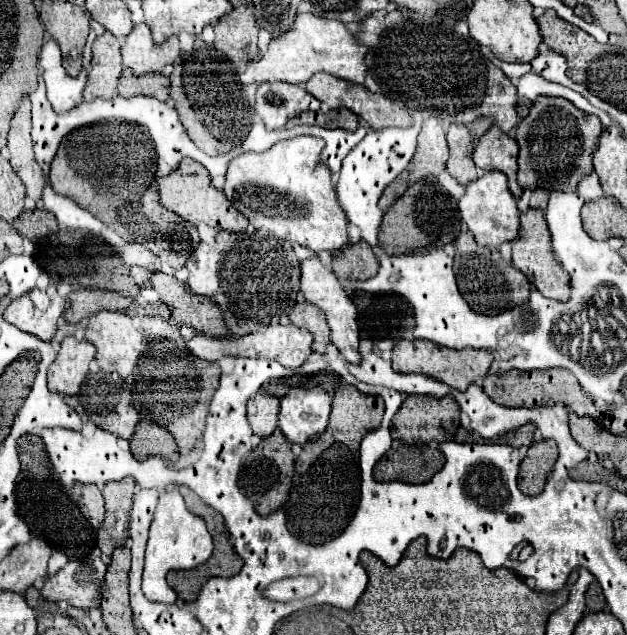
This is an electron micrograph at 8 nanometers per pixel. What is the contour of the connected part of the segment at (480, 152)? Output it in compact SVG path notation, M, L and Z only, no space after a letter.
M491 125L477 141L473 149L473 161L483 171L497 169L503 171L509 179L509 189L515 197L521 195L521 187L517 183L517 143L507 133L503 133L497 125Z

